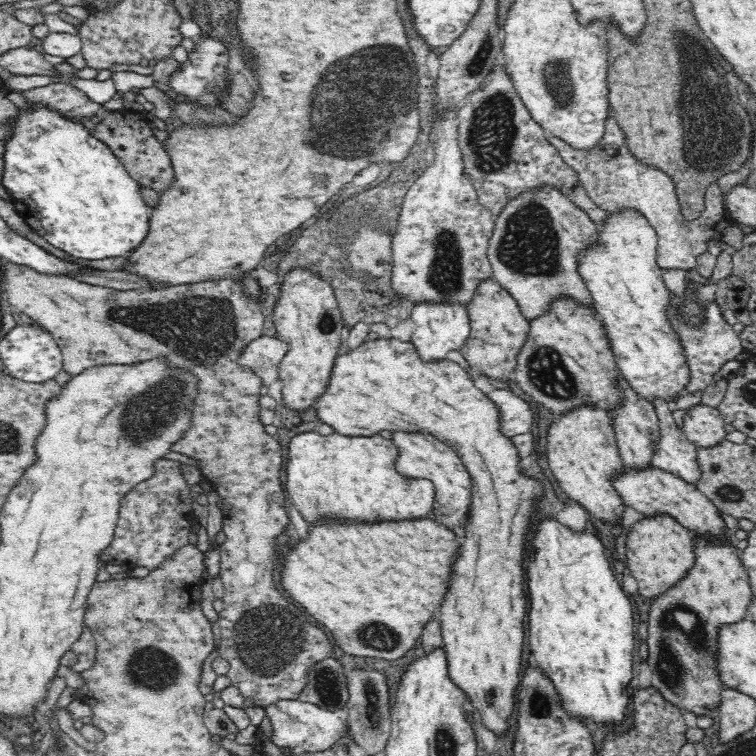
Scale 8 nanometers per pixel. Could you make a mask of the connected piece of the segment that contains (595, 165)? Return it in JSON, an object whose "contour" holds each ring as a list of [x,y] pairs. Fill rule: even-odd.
{"contour":[[[609,107],[609,115],[605,120],[605,131],[599,143],[588,150],[580,150],[571,147],[565,140],[547,133],[547,141],[558,149],[559,155],[570,168],[576,171],[580,182],[582,182],[586,194],[607,213],[615,213],[625,208],[636,209],[642,213],[650,225],[654,227],[657,234],[657,263],[660,268],[682,268],[690,270],[696,267],[696,260],[700,254],[707,253],[707,244],[710,239],[720,239],[722,232],[728,226],[738,226],[744,235],[753,233],[752,227],[733,220],[732,215],[725,206],[722,191],[717,182],[708,185],[705,193],[705,212],[695,221],[686,221],[680,214],[676,189],[671,177],[666,175],[662,169],[640,163],[634,157],[626,135],[616,123],[614,109]]]}

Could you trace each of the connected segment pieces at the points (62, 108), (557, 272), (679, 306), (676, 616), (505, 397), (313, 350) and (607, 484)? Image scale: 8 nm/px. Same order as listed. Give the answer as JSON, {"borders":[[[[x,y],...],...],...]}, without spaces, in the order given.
{"borders":[[[[50,83],[43,87],[32,88],[23,92],[27,102],[32,105],[42,104],[70,118],[71,116],[92,117],[101,104],[90,100],[85,92],[68,83]]],[[[546,185],[545,187],[533,188],[531,191],[523,192],[522,194],[515,196],[513,199],[510,199],[505,205],[504,208],[500,211],[500,214],[495,217],[495,225],[493,228],[492,238],[489,240],[489,246],[487,250],[487,257],[489,258],[492,270],[493,270],[493,279],[500,283],[502,288],[506,289],[512,298],[516,300],[518,303],[518,307],[520,307],[520,311],[522,311],[522,315],[526,317],[529,321],[541,314],[544,314],[551,305],[551,302],[558,297],[572,297],[572,299],[578,301],[580,305],[586,305],[586,307],[590,307],[594,314],[597,314],[595,310],[593,310],[593,302],[592,297],[589,296],[589,290],[586,286],[586,283],[583,281],[583,278],[580,276],[578,272],[578,263],[579,263],[579,252],[582,249],[587,249],[590,245],[593,245],[596,242],[597,232],[599,231],[599,227],[596,222],[592,221],[588,214],[578,207],[574,202],[570,200],[568,194],[560,191],[560,189],[556,187],[552,187],[552,185]]],[[[689,284],[682,296],[672,294],[669,303],[667,304],[667,316],[672,322],[674,332],[677,332],[677,337],[680,339],[681,347],[685,351],[685,359],[690,371],[690,382],[688,388],[684,388],[684,392],[680,392],[678,399],[687,394],[704,391],[707,386],[713,383],[714,376],[720,372],[720,368],[728,362],[734,360],[738,354],[746,352],[747,350],[741,345],[739,334],[732,329],[722,315],[723,309],[717,303],[700,303],[700,299],[696,299],[696,287]]],[[[694,535],[695,559],[676,584],[660,593],[649,606],[647,663],[651,668],[651,686],[656,688],[666,701],[676,705],[678,710],[686,708],[696,715],[710,716],[718,709],[720,693],[725,688],[715,669],[718,656],[717,636],[723,624],[734,624],[748,618],[747,606],[753,596],[748,573],[744,569],[740,551],[735,543],[712,543],[704,537]]],[[[494,390],[488,392],[487,396],[500,411],[499,431],[504,436],[511,438],[529,432],[534,414],[528,402],[508,390]]],[[[304,267],[291,268],[284,276],[279,288],[280,296],[274,305],[272,320],[279,339],[289,344],[288,352],[281,358],[279,364],[279,379],[284,383],[282,395],[284,405],[291,410],[304,414],[306,410],[313,410],[316,398],[324,396],[335,358],[341,347],[340,331],[344,325],[343,318],[338,308],[334,289],[328,281],[320,275]]],[[[580,406],[564,416],[555,416],[547,431],[547,461],[550,470],[569,500],[581,504],[597,519],[622,523],[625,507],[613,485],[613,476],[625,464],[619,455],[616,434],[609,414],[598,406]]]]}

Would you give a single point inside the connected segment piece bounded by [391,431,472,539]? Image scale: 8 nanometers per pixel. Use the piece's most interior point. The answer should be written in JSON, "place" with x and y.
{"place":[420,455]}

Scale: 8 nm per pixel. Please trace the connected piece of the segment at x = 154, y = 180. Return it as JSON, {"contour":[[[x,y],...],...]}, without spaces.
{"contour":[[[126,110],[113,111],[90,132],[112,149],[129,175],[138,181],[139,186],[150,187],[160,194],[162,190],[170,187],[168,184],[172,184],[174,168],[170,157],[162,143],[154,136],[154,129],[148,127],[143,114]]]}

